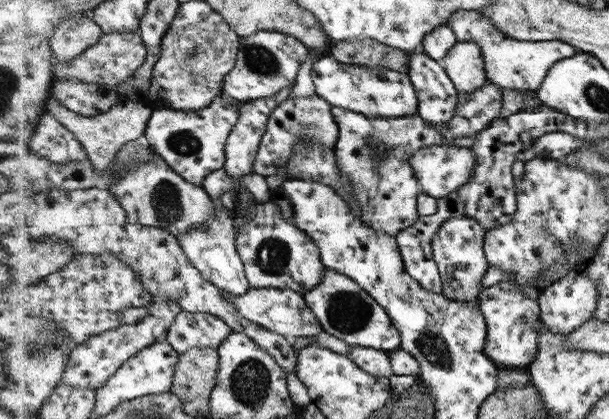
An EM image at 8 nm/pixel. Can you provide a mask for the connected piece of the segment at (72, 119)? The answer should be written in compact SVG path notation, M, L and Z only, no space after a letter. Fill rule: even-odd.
M54 94L48 101L48 112L57 116L70 131L84 143L88 149L89 157L93 161L93 165L97 167L99 173L105 173L111 163L117 159L117 153L123 149L125 143L129 141L140 140L143 141L149 129L149 121L155 113L155 109L147 102L134 102L130 99L122 100L119 104L115 105L111 111L97 115L97 117L87 117L76 111L70 110L61 100L57 99Z

